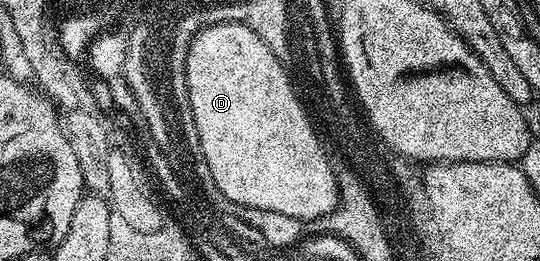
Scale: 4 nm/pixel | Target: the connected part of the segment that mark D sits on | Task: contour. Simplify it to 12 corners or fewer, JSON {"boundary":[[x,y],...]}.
{"boundary":[[246,25],[191,36],[218,189],[297,221],[337,206],[289,72]]}

